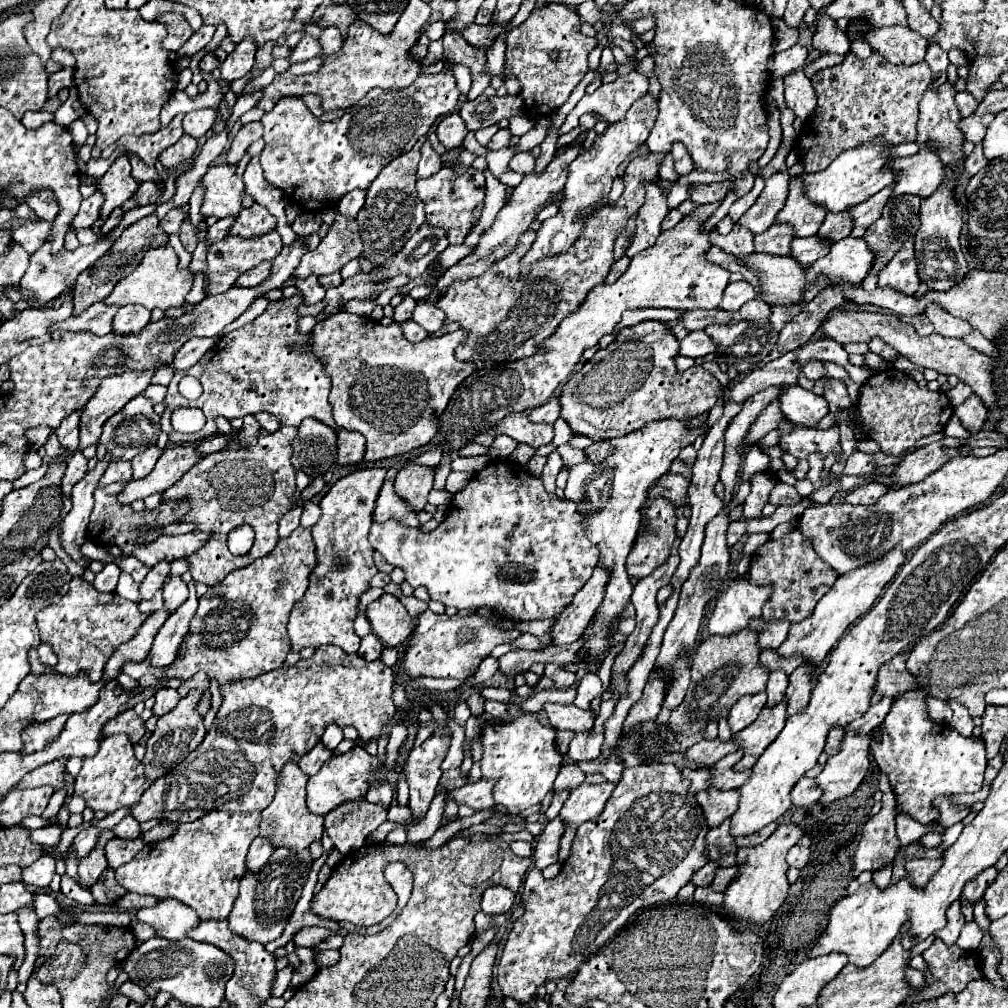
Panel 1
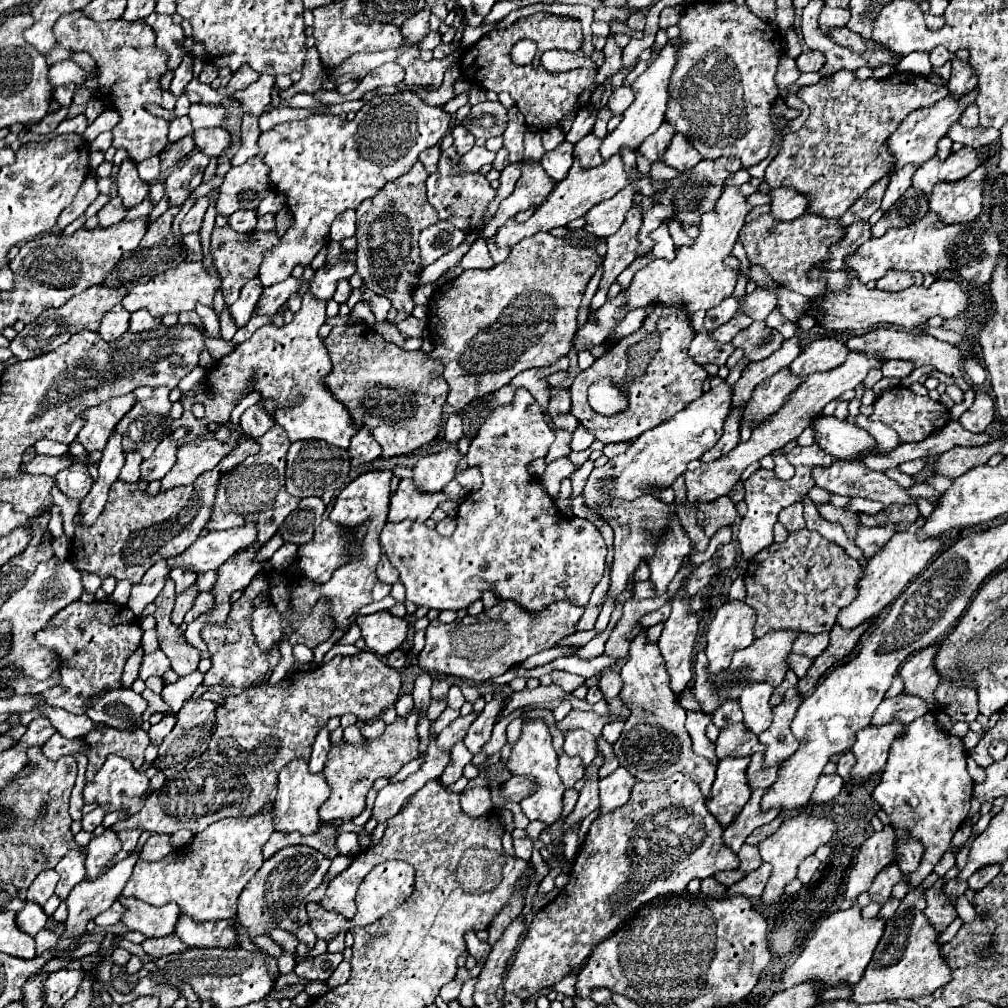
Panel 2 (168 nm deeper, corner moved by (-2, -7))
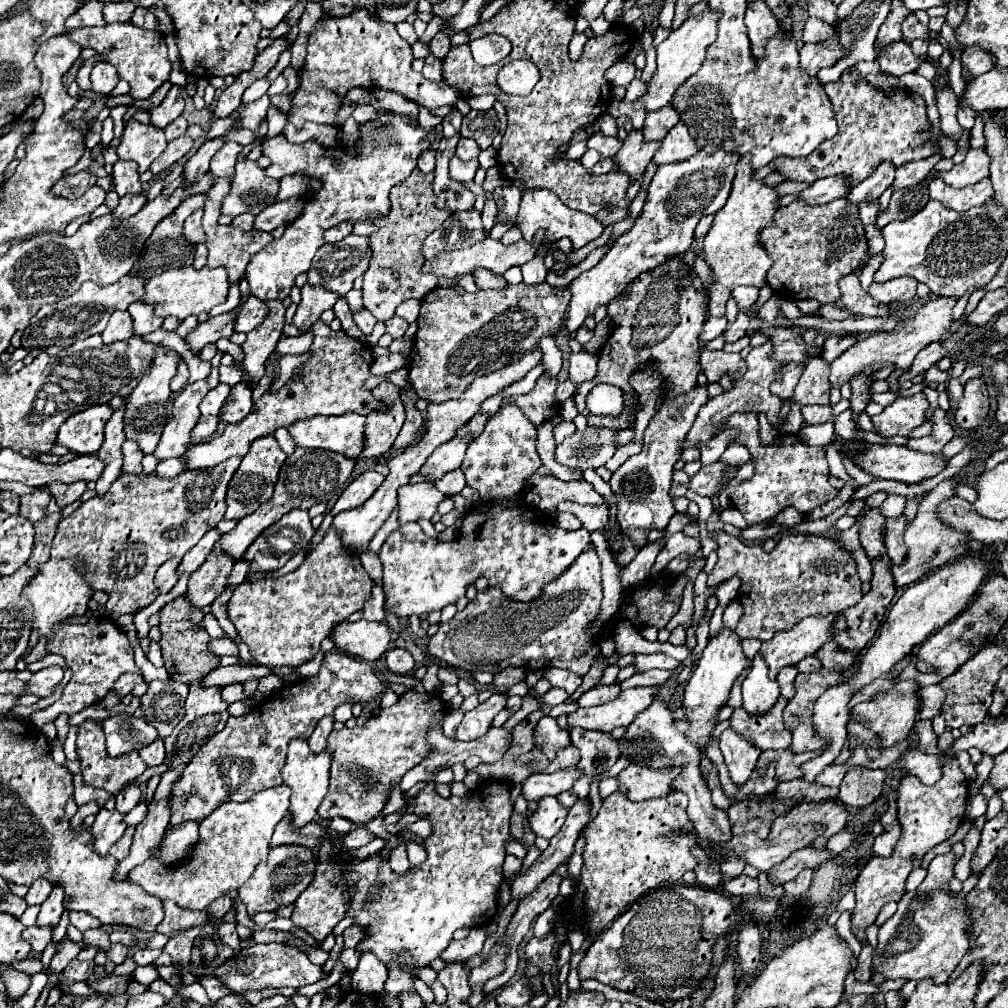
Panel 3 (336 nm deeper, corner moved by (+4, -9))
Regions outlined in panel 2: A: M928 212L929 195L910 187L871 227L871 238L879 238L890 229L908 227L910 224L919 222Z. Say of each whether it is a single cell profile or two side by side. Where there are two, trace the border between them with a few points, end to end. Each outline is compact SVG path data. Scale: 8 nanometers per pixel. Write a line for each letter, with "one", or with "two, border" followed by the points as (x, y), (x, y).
A: one

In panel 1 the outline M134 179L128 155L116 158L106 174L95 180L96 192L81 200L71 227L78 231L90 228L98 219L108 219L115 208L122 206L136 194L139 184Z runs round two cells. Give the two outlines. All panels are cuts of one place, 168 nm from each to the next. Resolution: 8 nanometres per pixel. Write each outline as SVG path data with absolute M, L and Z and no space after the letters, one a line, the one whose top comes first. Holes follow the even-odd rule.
M121 155L116 158L106 174L95 180L96 189L104 195L100 219L108 219L115 208L134 197L139 188L139 184L134 179L128 155Z
M98 189L88 198L81 200L80 209L73 217L71 227L76 231L81 228L90 228L96 220L100 219L101 205L104 204L104 195Z

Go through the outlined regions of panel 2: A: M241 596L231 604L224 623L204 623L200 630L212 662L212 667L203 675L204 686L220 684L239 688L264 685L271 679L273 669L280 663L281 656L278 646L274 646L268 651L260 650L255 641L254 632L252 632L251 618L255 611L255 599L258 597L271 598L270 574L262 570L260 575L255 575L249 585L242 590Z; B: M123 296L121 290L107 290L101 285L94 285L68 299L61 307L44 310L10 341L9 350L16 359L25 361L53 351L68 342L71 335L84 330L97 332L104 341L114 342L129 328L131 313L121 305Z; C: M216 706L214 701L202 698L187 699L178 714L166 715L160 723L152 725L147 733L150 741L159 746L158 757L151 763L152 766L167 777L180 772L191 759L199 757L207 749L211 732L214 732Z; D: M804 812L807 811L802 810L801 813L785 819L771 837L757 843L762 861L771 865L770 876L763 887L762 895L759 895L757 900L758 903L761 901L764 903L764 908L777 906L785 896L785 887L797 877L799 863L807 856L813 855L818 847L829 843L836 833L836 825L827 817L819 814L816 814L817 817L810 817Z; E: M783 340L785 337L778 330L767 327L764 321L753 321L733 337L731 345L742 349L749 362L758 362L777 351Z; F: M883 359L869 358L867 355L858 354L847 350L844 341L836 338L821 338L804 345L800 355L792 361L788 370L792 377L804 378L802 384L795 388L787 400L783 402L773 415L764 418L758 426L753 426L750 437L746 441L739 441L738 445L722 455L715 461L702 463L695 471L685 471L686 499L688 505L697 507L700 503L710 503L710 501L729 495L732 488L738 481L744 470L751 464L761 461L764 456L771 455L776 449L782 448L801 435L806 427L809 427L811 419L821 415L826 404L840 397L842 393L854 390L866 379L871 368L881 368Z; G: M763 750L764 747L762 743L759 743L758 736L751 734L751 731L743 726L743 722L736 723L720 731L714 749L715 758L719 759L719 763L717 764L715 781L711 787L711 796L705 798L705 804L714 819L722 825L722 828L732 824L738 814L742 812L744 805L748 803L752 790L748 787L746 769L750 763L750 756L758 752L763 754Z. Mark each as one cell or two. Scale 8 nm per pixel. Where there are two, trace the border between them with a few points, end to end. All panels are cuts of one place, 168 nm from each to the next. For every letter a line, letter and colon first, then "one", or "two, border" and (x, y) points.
A: one
B: two, border (120, 304), (115, 304), (101, 317), (96, 329), (97, 331)
C: two, border (175, 714), (175, 723), (161, 740), (159, 746)
D: one
E: one
F: two, border (850, 352), (845, 360), (832, 370), (823, 373), (818, 371), (804, 378)
G: two, border (749, 756), (729, 755), (719, 760)

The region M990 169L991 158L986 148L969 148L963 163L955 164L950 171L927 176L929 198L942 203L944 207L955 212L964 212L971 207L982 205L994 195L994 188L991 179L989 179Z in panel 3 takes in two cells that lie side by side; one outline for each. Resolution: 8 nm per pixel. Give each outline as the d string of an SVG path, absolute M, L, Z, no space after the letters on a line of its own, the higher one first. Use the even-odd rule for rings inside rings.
M969 148L963 163L955 164L950 171L930 174L926 181L931 180L931 177L939 176L947 185L963 189L989 177L990 169L991 158L986 148Z
M939 176L931 177L928 182L929 198L955 212L964 212L971 207L982 205L994 195L994 188L989 177L963 189L947 185Z

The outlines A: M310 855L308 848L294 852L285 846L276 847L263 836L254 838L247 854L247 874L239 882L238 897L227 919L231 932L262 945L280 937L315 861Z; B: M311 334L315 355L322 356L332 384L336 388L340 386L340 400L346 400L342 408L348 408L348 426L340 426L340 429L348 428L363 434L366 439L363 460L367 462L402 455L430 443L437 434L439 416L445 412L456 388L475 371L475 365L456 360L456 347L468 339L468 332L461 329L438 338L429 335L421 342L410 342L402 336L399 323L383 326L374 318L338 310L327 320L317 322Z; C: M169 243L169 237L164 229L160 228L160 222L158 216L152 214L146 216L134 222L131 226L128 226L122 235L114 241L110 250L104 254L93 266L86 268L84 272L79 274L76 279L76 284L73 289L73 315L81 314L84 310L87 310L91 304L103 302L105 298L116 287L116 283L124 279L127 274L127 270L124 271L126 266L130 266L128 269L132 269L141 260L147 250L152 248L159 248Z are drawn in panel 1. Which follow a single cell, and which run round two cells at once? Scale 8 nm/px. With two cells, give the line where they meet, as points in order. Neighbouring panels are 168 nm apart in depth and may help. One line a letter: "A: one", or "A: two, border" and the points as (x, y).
A: two, border (276, 847), (258, 871), (247, 871)
B: one
C: one

